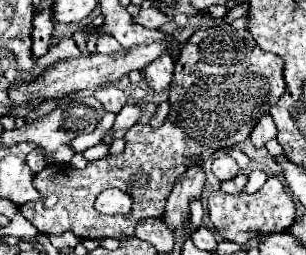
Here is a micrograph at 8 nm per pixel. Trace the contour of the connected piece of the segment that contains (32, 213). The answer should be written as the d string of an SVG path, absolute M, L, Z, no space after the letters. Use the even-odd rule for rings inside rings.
M219 25L195 31L175 59L169 119L157 129L141 123L133 125L125 133L127 147L121 155L91 161L85 169L63 163L47 165L35 175L33 185L43 197L57 195L57 205L47 209L43 201L35 201L19 209L39 233L47 235L61 235L65 231L73 231L81 239L121 239L123 235L133 235L139 219L163 217L167 197L177 177L189 167L191 155L205 161L211 153L249 139L257 119L277 103L281 93L285 93L283 59L261 51L247 29L239 31L231 25ZM109 187L121 187L121 191L131 195L133 207L127 215L101 215L93 209L95 197Z

